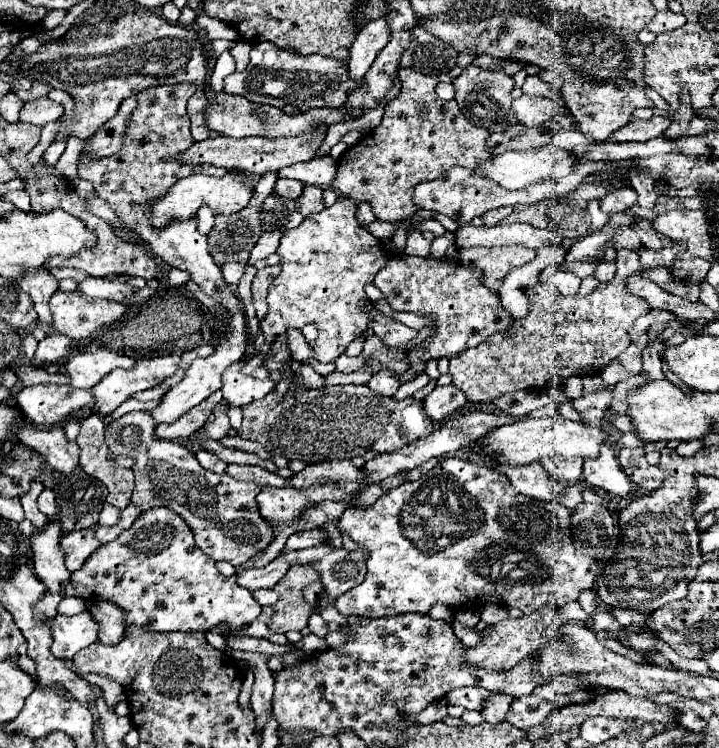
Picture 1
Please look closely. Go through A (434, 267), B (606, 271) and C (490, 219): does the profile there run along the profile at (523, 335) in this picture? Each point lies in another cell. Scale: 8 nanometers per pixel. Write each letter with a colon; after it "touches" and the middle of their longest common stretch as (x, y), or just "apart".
A: touches (475, 346)
B: touches (612, 274)
C: apart

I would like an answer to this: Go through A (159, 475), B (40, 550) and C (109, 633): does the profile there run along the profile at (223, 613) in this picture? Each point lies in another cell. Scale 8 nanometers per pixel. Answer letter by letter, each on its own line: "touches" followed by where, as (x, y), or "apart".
A: touches (187, 526)
B: touches (66, 584)
C: touches (115, 604)

